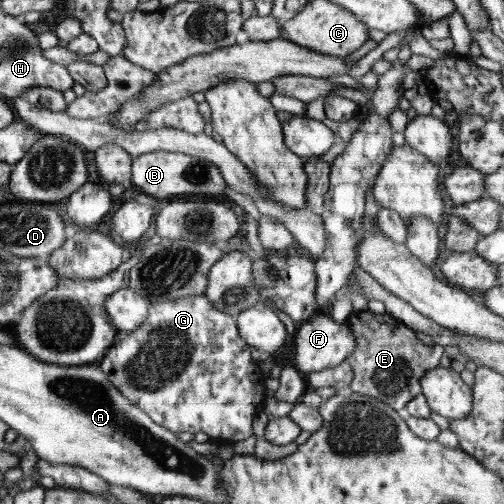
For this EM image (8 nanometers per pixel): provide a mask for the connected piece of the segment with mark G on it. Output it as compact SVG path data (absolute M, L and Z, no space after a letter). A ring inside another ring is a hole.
M198 294L198 296L184 296L176 298L176 300L153 303L144 324L117 339L117 344L111 346L111 352L101 359L99 365L111 382L133 404L141 407L160 426L167 427L168 430L173 432L191 432L192 434L204 432L204 434L208 434L212 438L224 439L226 444L234 444L235 442L242 442L245 438L252 438L254 420L260 414L266 414L266 407L270 400L268 397L268 377L264 375L264 370L260 368L260 360L256 361L256 358L252 358L252 349L252 345L239 334L239 318L234 314L224 314L224 311L219 310L208 296Z

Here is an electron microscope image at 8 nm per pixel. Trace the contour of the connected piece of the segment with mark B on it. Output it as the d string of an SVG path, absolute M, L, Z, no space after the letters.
M163 150L137 156L132 165L132 180L135 192L140 192L140 196L156 196L156 198L178 194L193 196L222 194L228 185L220 168L208 162L206 158Z

